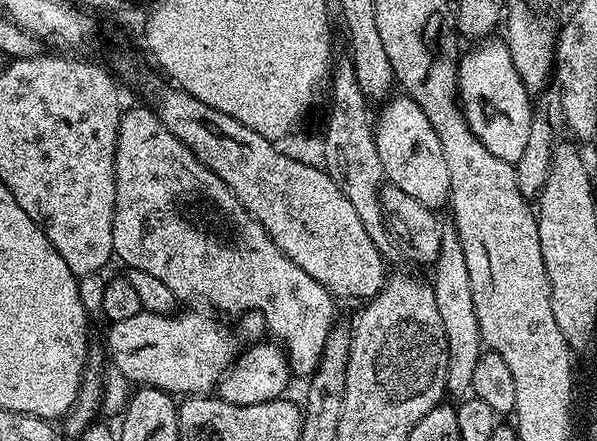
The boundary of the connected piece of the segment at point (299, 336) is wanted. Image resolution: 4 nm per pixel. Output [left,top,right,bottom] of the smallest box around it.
[112,107,337,375]

